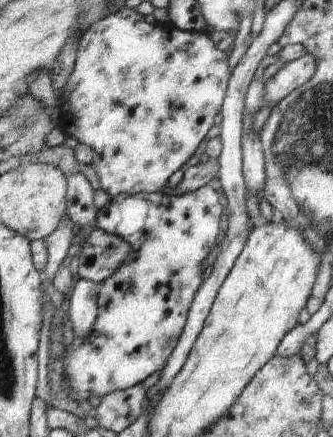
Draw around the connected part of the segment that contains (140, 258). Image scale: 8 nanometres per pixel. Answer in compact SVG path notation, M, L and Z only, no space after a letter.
M209 184L202 186L199 190L192 193L187 193L186 195L178 196L168 196L162 193L137 193L134 195L119 195L116 197L110 197L110 202L97 212L97 223L98 228L104 230L105 232L110 232L110 235L118 234L118 237L122 236L122 209L138 209L136 212L128 212L128 220L134 218L134 228L138 228L138 232L130 234L130 236L124 236L123 240L132 248L131 254L126 258L126 261L110 276L107 280L100 282L98 288L99 298L97 301L99 314L97 320L95 321L94 327L91 329L90 335L88 337L76 337L70 348L70 351L65 353L64 359L64 377L70 386L72 387L72 393L68 395L70 399L80 402L83 406L87 407L87 399L90 396L104 397L109 393L118 390L127 390L128 388L134 387L135 385L141 384L146 378L155 372L162 371L169 360L170 354L174 351L177 346L178 340L182 335L183 329L185 328L187 322L187 315L192 303L195 298L198 288L202 285L203 280L201 279L202 261L208 256L213 246L216 244L216 238L218 238L220 230L220 220L222 220L222 215L226 214L222 206L220 205L220 196L218 196L218 187L216 184Z

